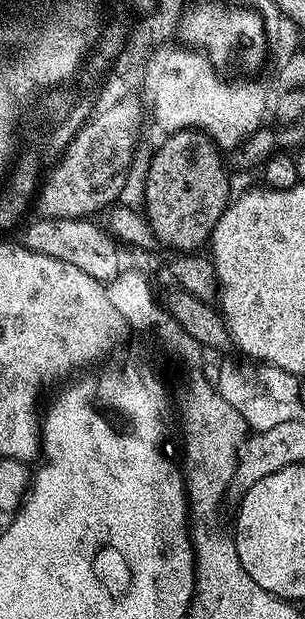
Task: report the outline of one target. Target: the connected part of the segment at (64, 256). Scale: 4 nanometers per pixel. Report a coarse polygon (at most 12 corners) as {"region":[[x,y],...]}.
{"region":[[85,218],[27,223],[23,245],[99,282],[122,269],[122,246]]}

